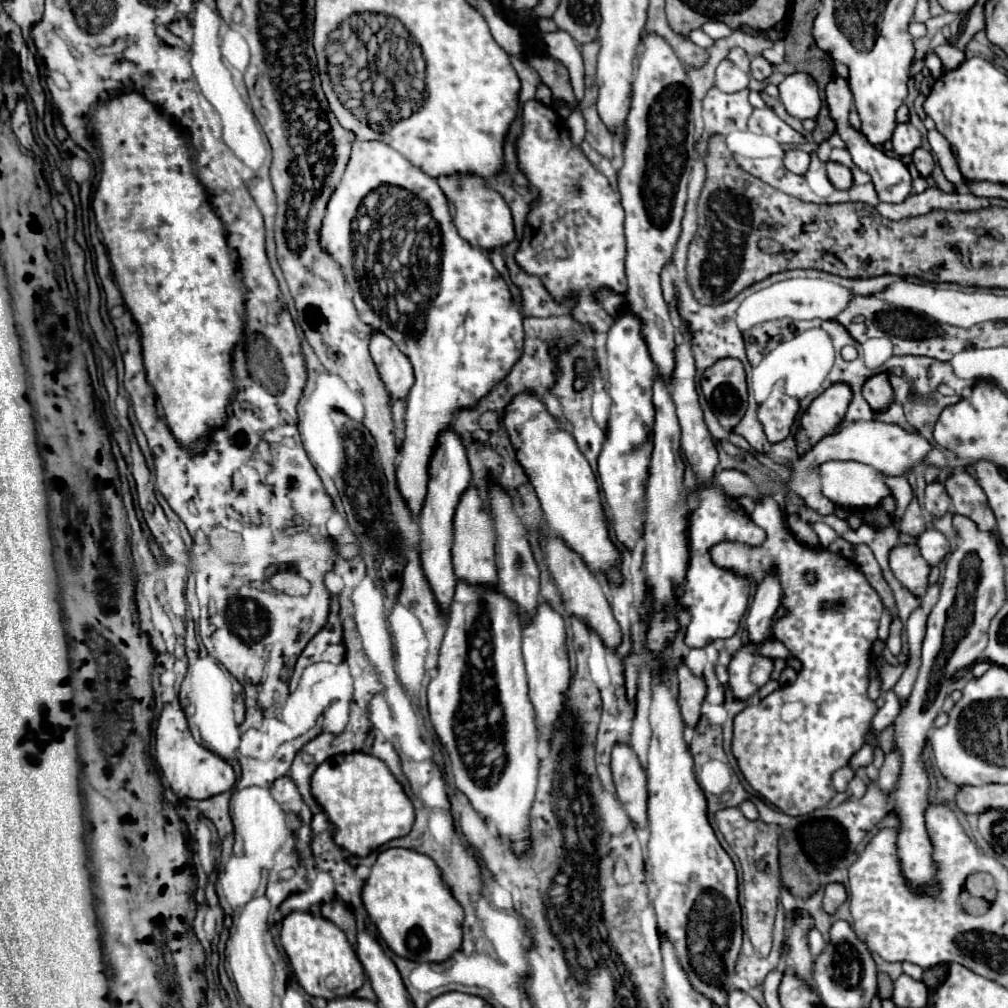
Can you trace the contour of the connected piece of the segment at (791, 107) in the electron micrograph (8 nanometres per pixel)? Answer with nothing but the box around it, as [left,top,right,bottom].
[779,73,821,119]

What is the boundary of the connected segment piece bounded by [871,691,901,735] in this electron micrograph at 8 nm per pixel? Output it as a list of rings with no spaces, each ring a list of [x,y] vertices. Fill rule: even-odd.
[[[895,691],[885,693],[885,705],[875,713],[873,723],[871,723],[875,735],[879,735],[887,725],[891,725],[895,721],[895,717],[899,713],[899,707],[901,707],[901,701],[899,701],[897,693]]]

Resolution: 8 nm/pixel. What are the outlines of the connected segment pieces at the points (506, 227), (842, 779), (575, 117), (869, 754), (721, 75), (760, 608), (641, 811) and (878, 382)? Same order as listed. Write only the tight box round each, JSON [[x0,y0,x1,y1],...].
[[437,175,515,253],[833,767,851,791],[567,107,585,145],[849,741,875,771],[715,59,749,93],[747,567,781,643],[611,745,647,829],[863,373,893,411]]

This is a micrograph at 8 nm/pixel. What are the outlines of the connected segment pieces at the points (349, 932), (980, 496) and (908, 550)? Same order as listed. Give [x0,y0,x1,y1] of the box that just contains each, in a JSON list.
[[321,901,357,947],[945,471,995,531],[889,545,929,595]]

